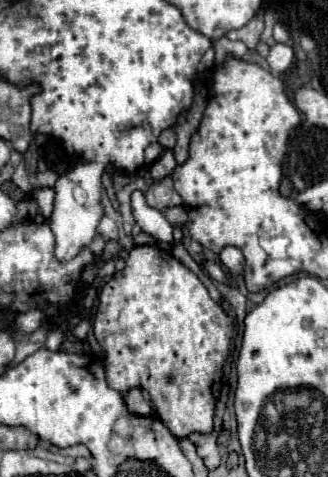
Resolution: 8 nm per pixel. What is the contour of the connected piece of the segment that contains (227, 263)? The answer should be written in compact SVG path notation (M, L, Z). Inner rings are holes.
M233 246L223 248L221 254L219 254L219 260L223 262L223 266L225 266L233 276L237 276L237 274L243 272L243 262L245 262L245 258L243 258L243 254L241 254L239 248L233 248Z

